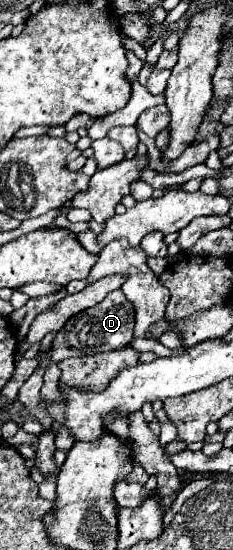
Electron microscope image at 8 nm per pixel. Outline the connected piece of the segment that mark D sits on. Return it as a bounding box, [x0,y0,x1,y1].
[53,289,135,365]

